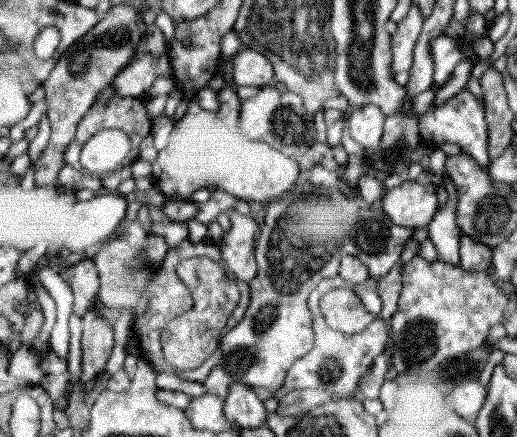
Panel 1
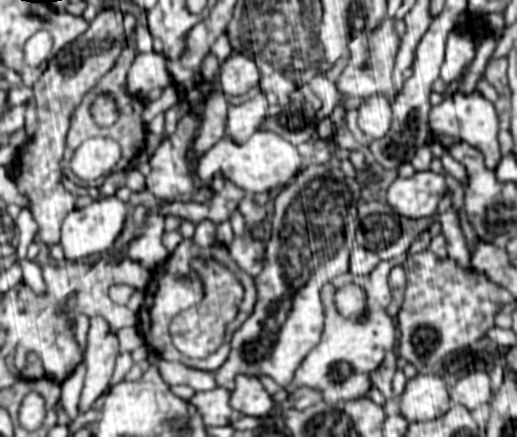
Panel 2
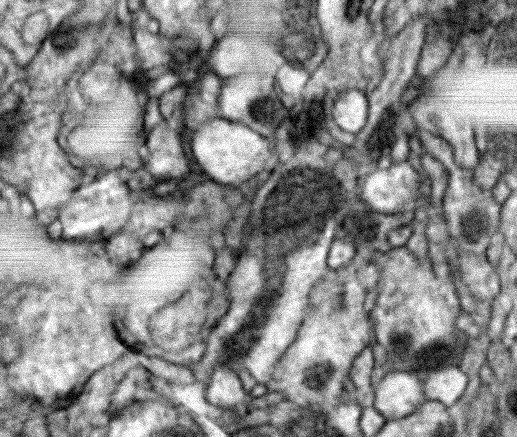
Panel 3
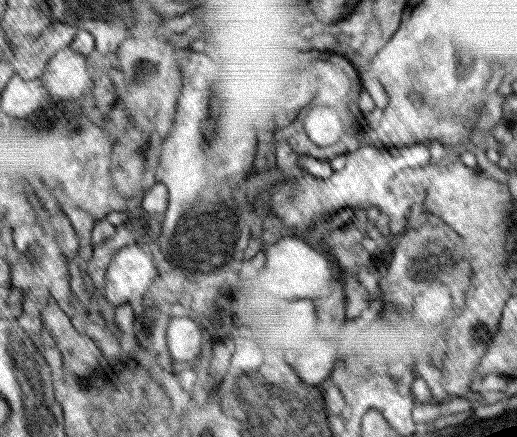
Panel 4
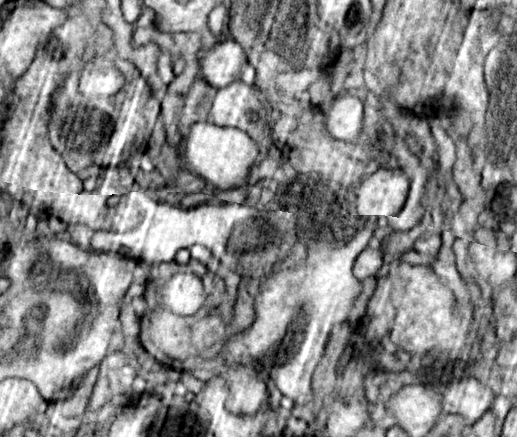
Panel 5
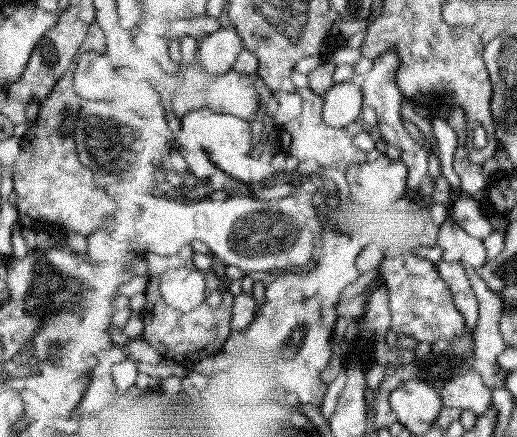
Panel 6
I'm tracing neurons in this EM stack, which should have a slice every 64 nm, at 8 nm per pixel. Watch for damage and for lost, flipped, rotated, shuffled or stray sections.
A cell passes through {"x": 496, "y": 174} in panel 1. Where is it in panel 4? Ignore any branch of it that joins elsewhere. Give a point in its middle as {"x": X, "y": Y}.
{"x": 33, "y": 299}

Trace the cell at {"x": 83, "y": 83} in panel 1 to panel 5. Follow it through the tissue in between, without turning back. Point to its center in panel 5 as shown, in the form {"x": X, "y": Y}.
{"x": 29, "y": 178}

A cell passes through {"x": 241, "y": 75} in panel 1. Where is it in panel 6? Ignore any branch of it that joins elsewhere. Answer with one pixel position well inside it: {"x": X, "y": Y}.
{"x": 218, "y": 53}

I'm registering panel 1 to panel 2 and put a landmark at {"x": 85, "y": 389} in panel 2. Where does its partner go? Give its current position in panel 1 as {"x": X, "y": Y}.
{"x": 76, "y": 397}

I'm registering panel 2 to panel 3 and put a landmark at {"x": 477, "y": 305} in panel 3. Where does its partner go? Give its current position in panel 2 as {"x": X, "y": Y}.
{"x": 499, "y": 309}

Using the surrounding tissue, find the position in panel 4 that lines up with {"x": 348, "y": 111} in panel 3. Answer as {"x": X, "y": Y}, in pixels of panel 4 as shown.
{"x": 184, "y": 337}

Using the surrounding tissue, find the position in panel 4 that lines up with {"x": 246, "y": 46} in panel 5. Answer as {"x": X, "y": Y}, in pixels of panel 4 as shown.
{"x": 300, "y": 384}

